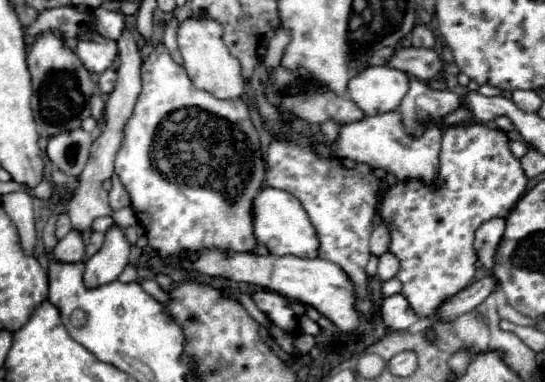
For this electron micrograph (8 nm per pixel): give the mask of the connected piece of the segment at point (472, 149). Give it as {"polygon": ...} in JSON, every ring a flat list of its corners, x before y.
{"polygon":[[456,124,448,126,442,134,440,166,436,178,426,184,422,180,396,180,386,188,380,200,378,214,382,224,390,230,390,252,398,258,400,270,396,278,402,282,402,296,410,302,418,316,432,316,432,312,450,296,466,288,476,274,476,252,472,246,474,232,480,224,492,218,506,218,524,194,528,178,520,166,520,160,508,148,506,132,488,128,486,124]]}

